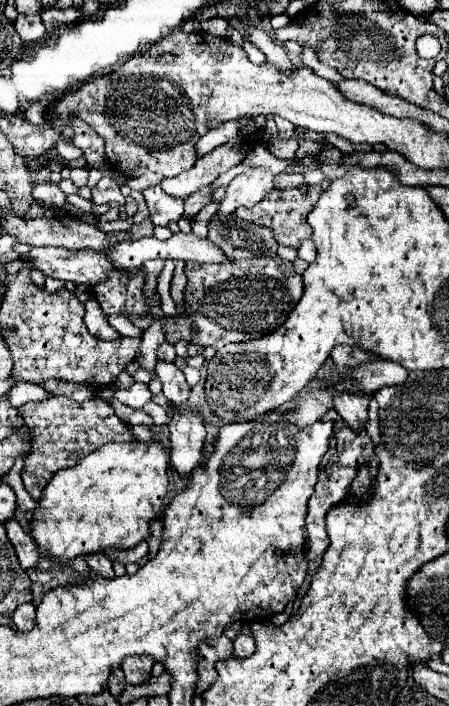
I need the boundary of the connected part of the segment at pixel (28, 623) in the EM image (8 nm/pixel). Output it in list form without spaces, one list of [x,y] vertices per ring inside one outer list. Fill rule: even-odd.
[[[20,604],[20,608],[16,608],[12,620],[18,630],[24,630],[24,632],[32,630],[32,626],[36,624],[36,606],[34,604]]]

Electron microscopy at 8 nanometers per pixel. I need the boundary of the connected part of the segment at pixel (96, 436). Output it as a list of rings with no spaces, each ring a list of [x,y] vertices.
[[[50,396],[42,402],[30,402],[20,410],[26,426],[34,432],[32,452],[24,460],[22,470],[22,482],[34,500],[40,500],[42,490],[58,470],[76,464],[78,460],[108,442],[134,440],[130,428],[114,414],[114,408],[100,398],[74,402],[66,396]]]

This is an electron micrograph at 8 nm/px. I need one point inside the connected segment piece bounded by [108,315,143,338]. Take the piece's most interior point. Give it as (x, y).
(121, 323)

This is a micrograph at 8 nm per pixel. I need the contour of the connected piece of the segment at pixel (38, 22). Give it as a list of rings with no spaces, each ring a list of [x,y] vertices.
[[[20,14],[20,16],[16,18],[16,32],[20,32],[20,36],[22,36],[26,42],[36,42],[36,40],[44,38],[44,34],[46,34],[40,14],[34,14],[34,16],[24,16],[24,14]]]

